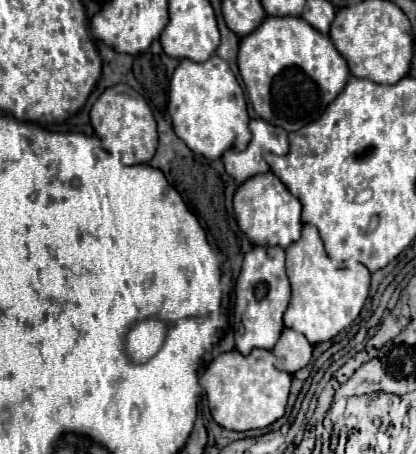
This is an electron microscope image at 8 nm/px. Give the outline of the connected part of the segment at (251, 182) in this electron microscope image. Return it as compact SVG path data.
M269 171L247 179L235 193L233 199L235 219L239 229L247 235L253 245L261 247L283 247L287 249L291 243L299 241L301 237L301 203L297 197L289 193L289 189Z

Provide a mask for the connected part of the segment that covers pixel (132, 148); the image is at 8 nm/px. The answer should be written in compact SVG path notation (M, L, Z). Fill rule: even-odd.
M119 83L109 87L91 109L91 125L95 135L101 139L103 149L111 155L121 153L121 161L125 165L147 163L157 147L157 125L147 101L129 85Z

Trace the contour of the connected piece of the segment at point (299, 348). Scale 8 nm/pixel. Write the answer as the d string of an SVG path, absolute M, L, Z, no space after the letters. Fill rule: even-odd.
M285 329L281 333L281 343L277 341L277 345L273 349L275 367L293 375L309 363L311 351L313 351L313 345L305 339L303 333L297 333L293 329Z

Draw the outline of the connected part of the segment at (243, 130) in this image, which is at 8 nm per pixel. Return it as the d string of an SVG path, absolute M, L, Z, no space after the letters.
M217 55L203 63L193 63L189 59L183 59L171 81L169 81L169 103L167 113L171 117L171 125L175 135L191 147L197 155L205 159L221 159L223 151L247 147L251 141L249 131L249 113L243 89L229 69L229 63Z

